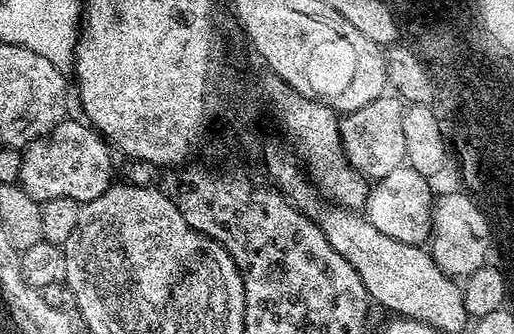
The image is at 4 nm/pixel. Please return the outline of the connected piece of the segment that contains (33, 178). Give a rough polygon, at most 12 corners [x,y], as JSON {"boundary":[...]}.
{"boundary":[[63,119],[21,150],[36,202],[83,203],[112,183],[106,138]]}

